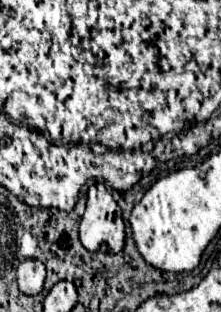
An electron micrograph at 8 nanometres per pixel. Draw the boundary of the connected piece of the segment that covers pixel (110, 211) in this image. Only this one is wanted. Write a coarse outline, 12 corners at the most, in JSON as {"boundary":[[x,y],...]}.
{"boundary":[[104,184],[88,190],[80,240],[90,252],[124,248],[122,210]]}

